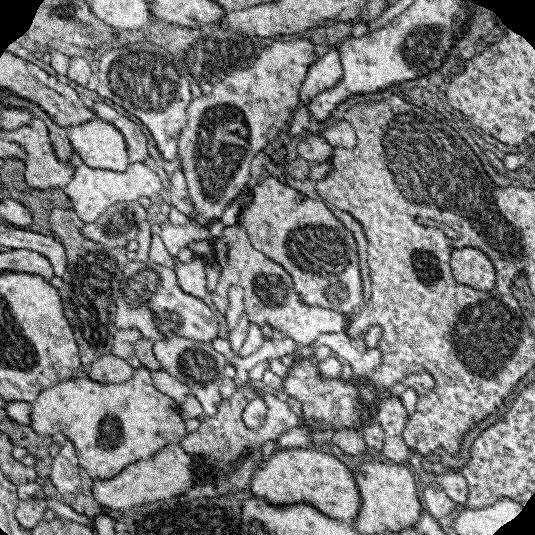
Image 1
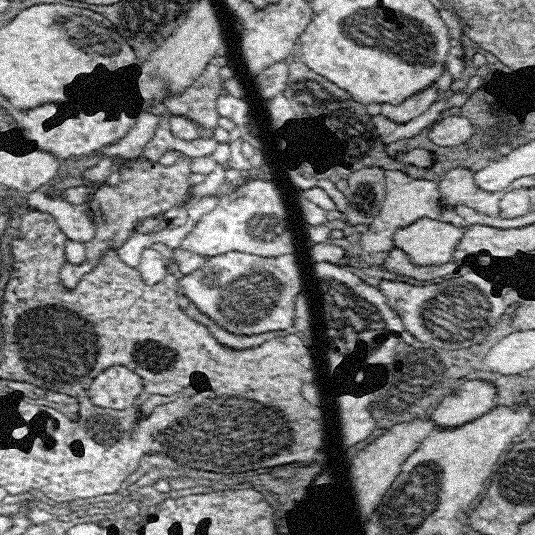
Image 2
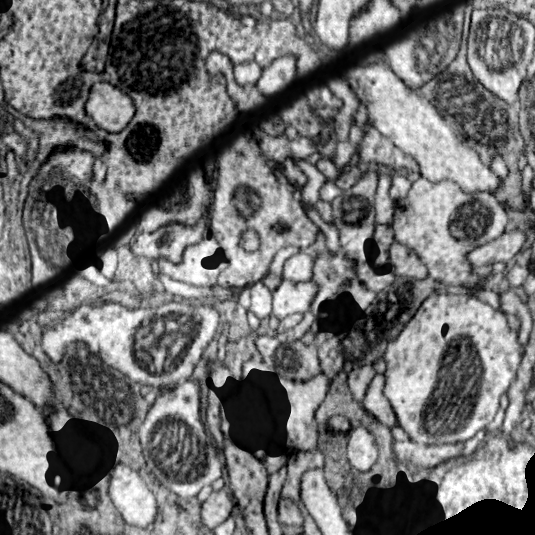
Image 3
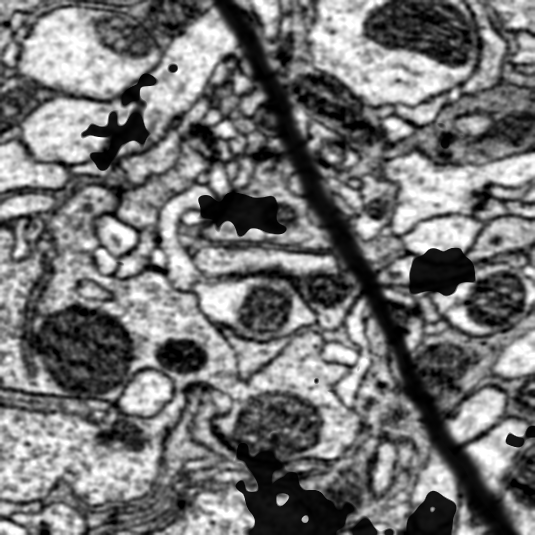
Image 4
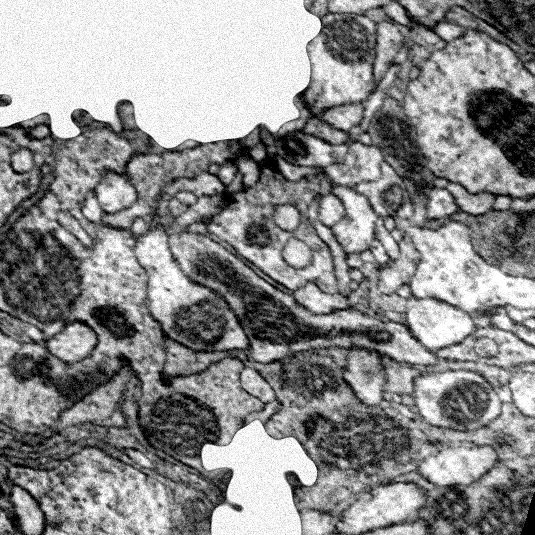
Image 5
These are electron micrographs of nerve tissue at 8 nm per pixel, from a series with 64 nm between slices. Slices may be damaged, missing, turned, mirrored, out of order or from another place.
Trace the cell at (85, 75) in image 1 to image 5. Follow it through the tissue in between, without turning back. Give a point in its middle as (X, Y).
(526, 388)

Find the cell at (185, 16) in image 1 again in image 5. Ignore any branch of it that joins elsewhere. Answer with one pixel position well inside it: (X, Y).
(399, 502)

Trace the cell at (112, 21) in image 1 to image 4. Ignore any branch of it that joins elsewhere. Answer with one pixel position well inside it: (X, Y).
(528, 355)

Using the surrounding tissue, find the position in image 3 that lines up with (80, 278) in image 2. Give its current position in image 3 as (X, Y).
(224, 76)

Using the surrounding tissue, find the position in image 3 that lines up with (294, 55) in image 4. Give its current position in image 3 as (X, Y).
(439, 278)

